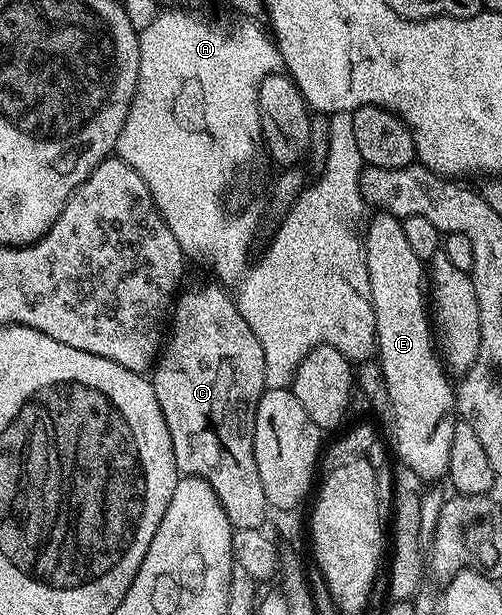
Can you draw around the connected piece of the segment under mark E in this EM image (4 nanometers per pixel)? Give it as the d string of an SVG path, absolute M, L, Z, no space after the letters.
M381 211L373 215L375 217L371 219L366 233L364 232L364 248L370 284L370 302L376 315L376 357L382 364L393 406L394 445L392 443L392 449L395 454L398 452L399 459L410 468L407 470L413 476L419 479L445 478L456 420L456 389L452 381L450 385L449 379L446 378L447 370L436 356L436 346L432 340L432 322L428 316L428 297L425 292L422 294L424 262L408 244L399 218Z

